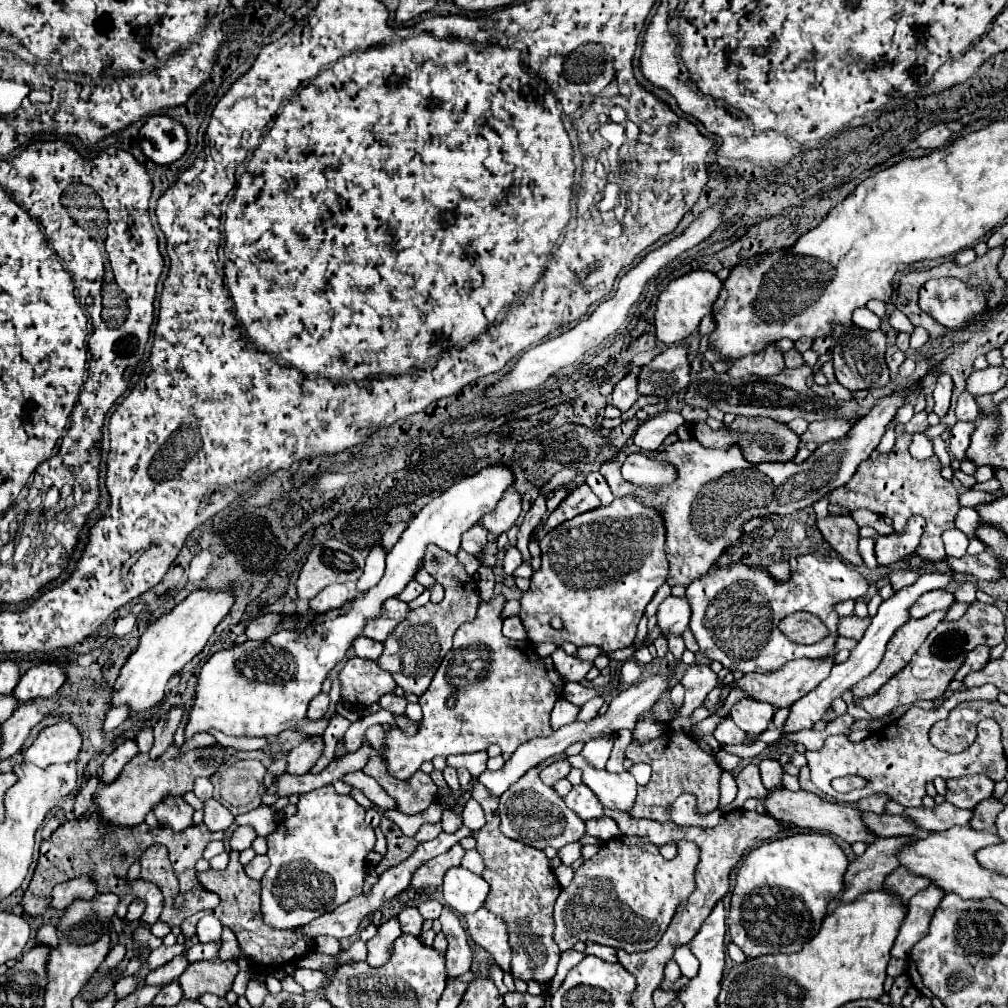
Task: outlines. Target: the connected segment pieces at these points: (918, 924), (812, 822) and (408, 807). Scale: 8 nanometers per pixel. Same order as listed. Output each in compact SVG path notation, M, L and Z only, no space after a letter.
M930 885L928 889L920 891L918 895L914 895L908 901L908 911L906 911L904 923L902 923L896 943L890 951L890 955L894 959L906 959L908 953L912 951L912 947L926 935L930 919L942 897L944 897L944 891Z
M774 789L766 795L766 799L762 801L766 807L766 813L780 819L780 821L788 821L794 823L798 827L806 827L806 829L816 829L816 831L828 831L836 837L840 837L846 843L856 843L856 841L866 841L872 843L874 835L870 835L870 831L862 825L860 821L860 811L852 809L848 805L838 805L832 801L826 801L814 793L808 791L788 791L788 789Z
M372 755L362 771L380 783L380 787L396 801L396 809L404 815L416 815L438 801L438 787L428 773L416 771L406 781L394 779L386 771L386 761L382 761L380 755Z

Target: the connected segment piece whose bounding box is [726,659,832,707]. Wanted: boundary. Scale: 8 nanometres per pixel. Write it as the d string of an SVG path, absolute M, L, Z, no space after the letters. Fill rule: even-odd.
M798 659L798 661L790 661L784 667L780 667L778 671L774 671L772 675L762 675L762 673L746 673L742 679L732 681L728 687L728 691L732 689L742 689L750 699L756 701L766 701L772 703L776 707L792 707L792 703L796 703L802 695L810 693L814 687L818 687L818 683L822 679L828 677L832 669L832 661L824 659L824 661L812 661L812 659Z

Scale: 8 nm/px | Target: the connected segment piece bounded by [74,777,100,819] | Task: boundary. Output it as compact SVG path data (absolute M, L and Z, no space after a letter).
M90 777L90 781L78 791L78 795L74 799L74 815L76 815L76 819L84 817L86 811L90 811L92 797L94 797L94 791L98 789L98 783L100 783L98 777Z

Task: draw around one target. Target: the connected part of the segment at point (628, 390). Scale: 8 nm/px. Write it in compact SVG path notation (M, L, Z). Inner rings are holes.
M628 373L618 385L614 385L614 393L612 393L612 405L618 407L620 411L628 411L636 399L640 397L636 391L636 375Z

